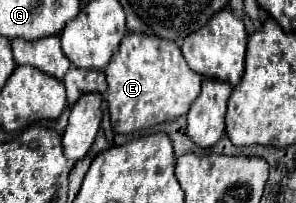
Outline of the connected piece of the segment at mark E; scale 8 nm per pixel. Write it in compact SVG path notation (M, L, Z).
M126 33L118 45L118 51L114 53L114 59L110 59L104 73L108 81L106 101L108 101L108 111L110 111L110 123L116 133L140 131L140 129L154 127L164 121L174 121L186 115L190 105L200 95L200 83L202 83L202 77L188 67L176 43L158 39L156 35L144 35L144 33Z

